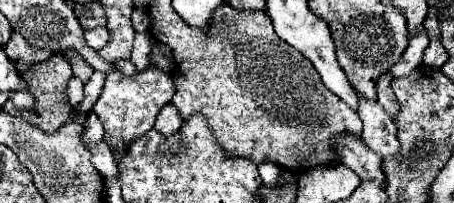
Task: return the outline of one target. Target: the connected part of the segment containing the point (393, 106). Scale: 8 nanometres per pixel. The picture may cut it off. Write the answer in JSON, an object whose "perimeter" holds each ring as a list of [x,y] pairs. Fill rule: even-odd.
{"perimeter":[[[383,74],[377,82],[377,98],[379,104],[385,108],[385,112],[395,118],[399,114],[399,100],[391,90],[391,74]]]}

